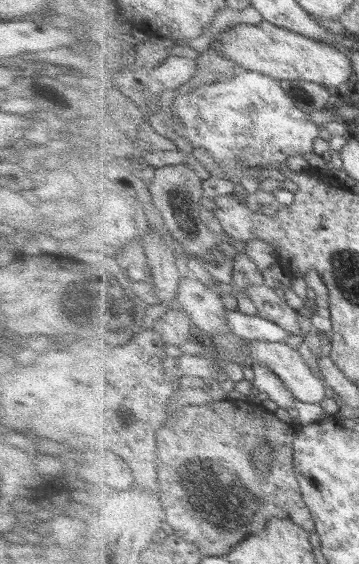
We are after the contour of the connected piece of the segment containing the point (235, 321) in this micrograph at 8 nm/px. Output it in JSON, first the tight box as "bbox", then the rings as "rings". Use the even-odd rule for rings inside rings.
{"bbox":[227,309,291,342],"rings":[[[227,309],[230,329],[248,342],[286,342],[291,335],[284,327],[259,315],[248,315],[237,310]]]}

